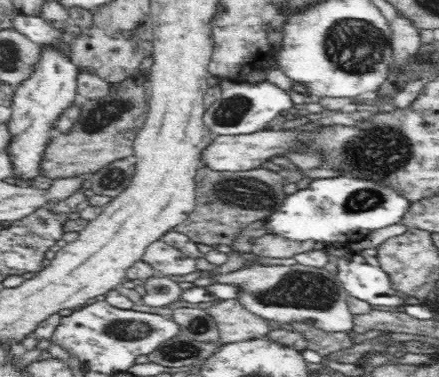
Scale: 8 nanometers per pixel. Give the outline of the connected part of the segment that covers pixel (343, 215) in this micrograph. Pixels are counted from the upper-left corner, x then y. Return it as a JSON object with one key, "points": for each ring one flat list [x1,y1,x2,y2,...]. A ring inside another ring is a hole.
{"points":[[351,177,335,179,314,179,308,188,288,195,271,213,266,227,287,240,321,241,330,243,341,241,349,245,355,240,365,238,375,229,400,223,410,208,411,201,391,187]]}

